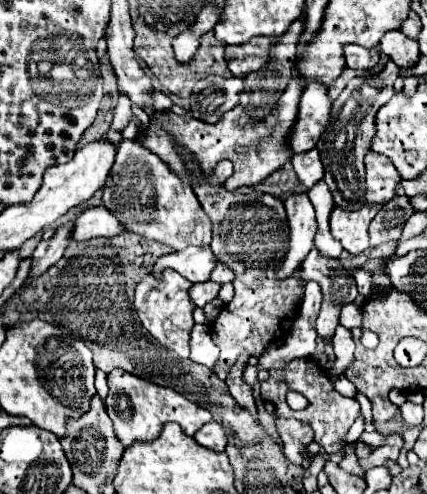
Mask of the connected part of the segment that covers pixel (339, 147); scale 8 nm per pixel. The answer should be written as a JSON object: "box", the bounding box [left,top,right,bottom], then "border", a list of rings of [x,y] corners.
{"box":[318,62,398,208],"border":[[[388,62],[386,68],[376,76],[360,76],[352,78],[348,86],[342,90],[342,94],[334,100],[330,122],[320,136],[318,152],[322,158],[322,164],[326,168],[324,182],[328,184],[334,204],[340,208],[360,208],[362,196],[366,194],[364,184],[364,156],[370,152],[370,140],[374,138],[374,120],[378,108],[382,108],[392,98],[392,84],[398,78],[398,66],[394,62]]]}

